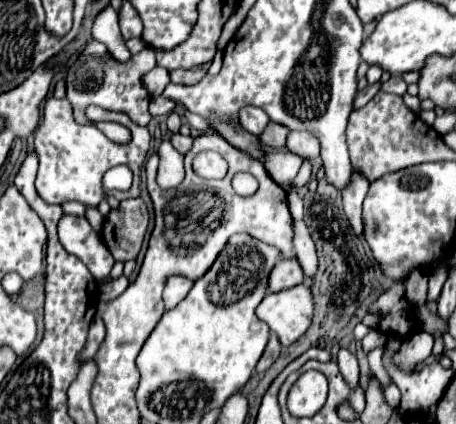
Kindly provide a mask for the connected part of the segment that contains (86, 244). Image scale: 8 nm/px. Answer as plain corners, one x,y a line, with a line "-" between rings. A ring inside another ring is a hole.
64,214
58,223
57,231
62,246
70,254
86,262
86,268
98,284
108,280
110,270
114,266
114,258
104,246
102,238
92,230
86,216

